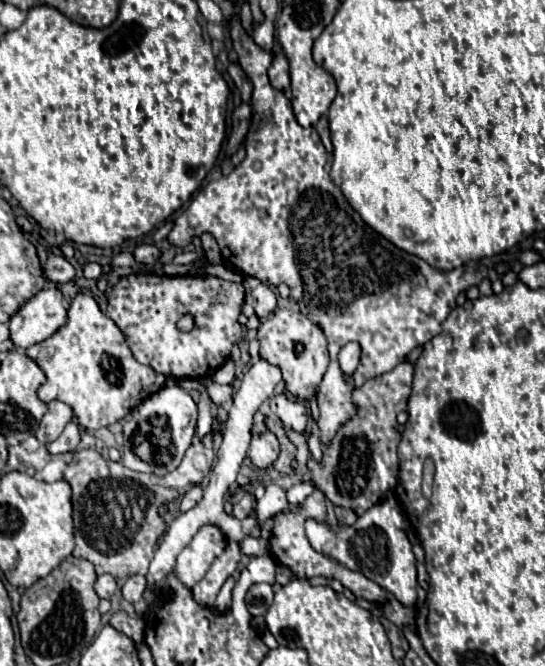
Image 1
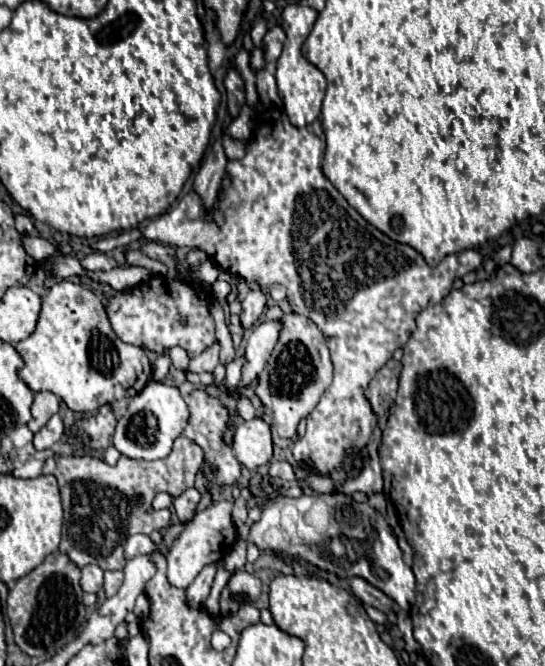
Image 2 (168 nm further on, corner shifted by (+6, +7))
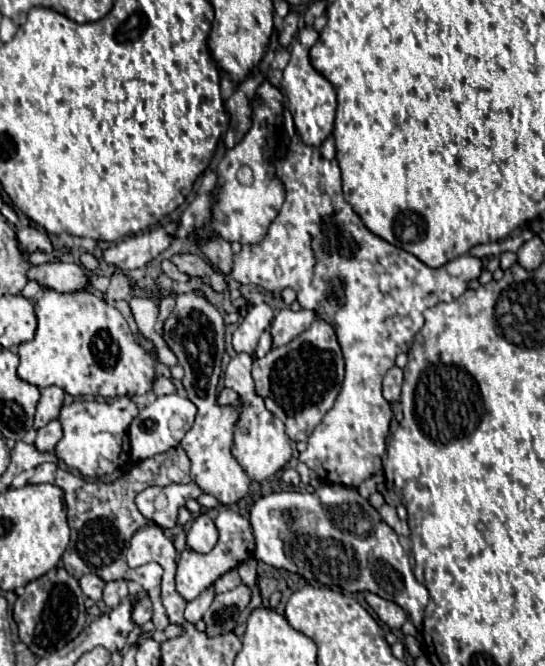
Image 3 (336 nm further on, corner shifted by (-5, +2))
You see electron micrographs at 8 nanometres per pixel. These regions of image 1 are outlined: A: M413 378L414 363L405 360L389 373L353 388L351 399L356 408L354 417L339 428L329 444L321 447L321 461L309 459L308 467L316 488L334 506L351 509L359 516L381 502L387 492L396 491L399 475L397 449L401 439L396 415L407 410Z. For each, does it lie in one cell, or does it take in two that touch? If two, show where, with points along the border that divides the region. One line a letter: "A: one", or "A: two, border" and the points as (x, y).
A: one

